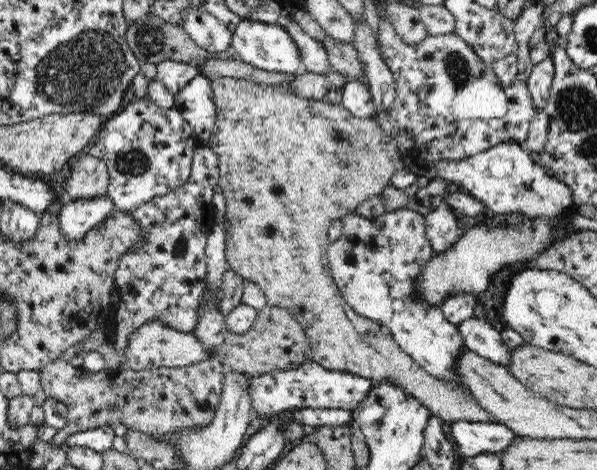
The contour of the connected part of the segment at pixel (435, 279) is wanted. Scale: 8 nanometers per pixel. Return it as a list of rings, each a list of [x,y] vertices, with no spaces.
[[[539,216],[532,221],[525,221],[518,227],[489,228],[489,226],[467,227],[449,252],[434,255],[425,264],[416,288],[421,299],[431,305],[439,305],[453,292],[472,292],[477,297],[487,290],[495,273],[511,266],[526,264],[537,259],[552,243],[557,243],[560,236],[552,236],[553,218]]]

